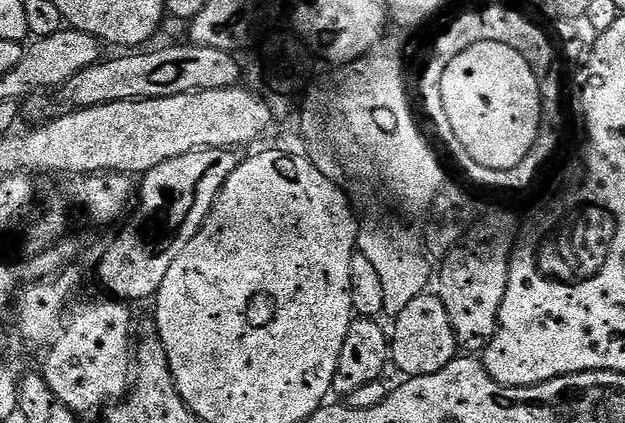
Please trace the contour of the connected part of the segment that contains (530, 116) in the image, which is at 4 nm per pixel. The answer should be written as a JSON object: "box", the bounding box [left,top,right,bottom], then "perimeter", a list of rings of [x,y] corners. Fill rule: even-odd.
{"box":[439,43,541,171],"perimeter":[[[477,43],[461,51],[461,55],[445,67],[439,86],[453,135],[461,139],[461,147],[465,147],[481,167],[497,171],[517,167],[540,140],[541,81],[513,47],[505,47],[505,43]]]}

